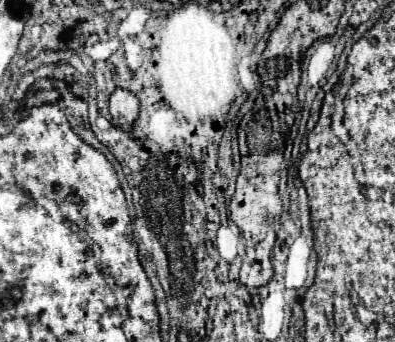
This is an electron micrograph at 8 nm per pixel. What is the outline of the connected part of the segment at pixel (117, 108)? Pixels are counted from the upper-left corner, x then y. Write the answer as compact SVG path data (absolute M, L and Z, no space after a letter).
M117 87L111 93L109 113L113 117L115 127L129 131L133 127L133 121L139 117L139 99L131 91Z

